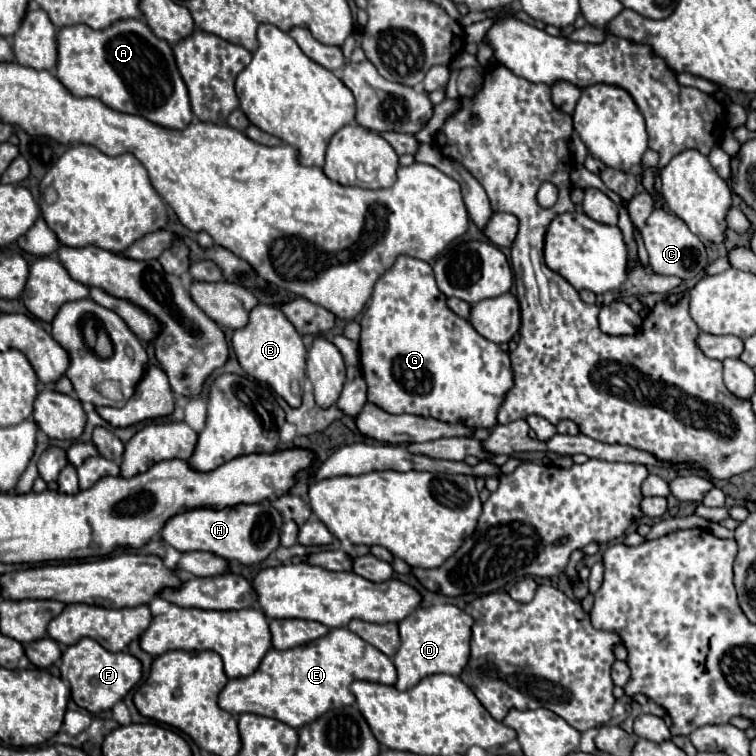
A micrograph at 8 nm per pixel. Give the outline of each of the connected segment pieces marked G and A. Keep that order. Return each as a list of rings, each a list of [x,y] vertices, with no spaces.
[[[401,255],[395,261],[395,265],[377,281],[371,303],[361,317],[359,349],[361,349],[361,373],[367,381],[367,385],[369,385],[369,401],[375,403],[377,407],[381,407],[387,413],[409,413],[409,415],[421,415],[421,417],[435,417],[439,421],[465,421],[467,425],[475,425],[479,429],[493,429],[497,425],[497,409],[501,407],[505,393],[513,387],[513,371],[511,371],[509,355],[505,351],[501,351],[497,343],[481,337],[467,319],[461,319],[459,315],[455,315],[447,307],[447,295],[441,293],[439,287],[435,285],[433,269],[431,269],[429,263],[425,263],[421,259],[407,257],[407,255]]]
[[[127,19],[127,21],[113,23],[111,27],[101,29],[101,31],[95,31],[89,25],[71,25],[71,27],[59,29],[57,43],[59,43],[57,79],[73,95],[77,95],[77,97],[97,97],[107,107],[111,107],[115,111],[141,115],[141,117],[149,119],[151,123],[157,123],[157,125],[169,127],[169,129],[181,129],[181,127],[187,127],[191,123],[193,111],[191,111],[191,105],[189,105],[187,87],[185,87],[181,73],[175,65],[171,45],[167,41],[155,37],[145,21]]]

